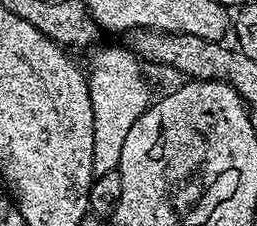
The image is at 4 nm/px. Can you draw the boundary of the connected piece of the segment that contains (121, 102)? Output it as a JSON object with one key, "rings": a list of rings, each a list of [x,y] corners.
{"rings":[[[106,46],[103,50],[95,49],[90,58],[90,66],[94,71],[89,71],[88,81],[90,83],[90,99],[92,100],[92,112],[94,113],[94,135],[92,136],[92,156],[94,157],[95,175],[104,172],[112,172],[118,169],[120,151],[124,149],[124,136],[128,136],[128,128],[140,120],[140,116],[150,105],[152,95],[142,79],[143,63],[130,53],[129,49],[118,46]]]}

